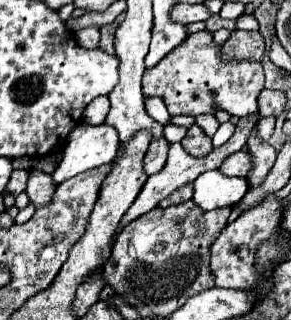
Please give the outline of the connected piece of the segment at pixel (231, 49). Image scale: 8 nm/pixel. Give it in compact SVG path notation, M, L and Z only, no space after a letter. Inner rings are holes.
M234 30L232 36L224 42L222 56L228 56L230 60L262 60L264 38L258 30L256 32Z

